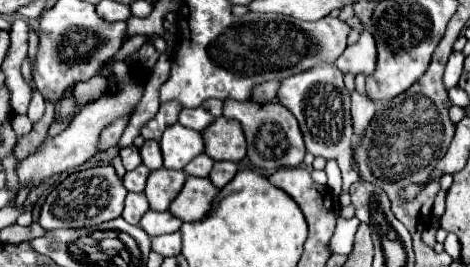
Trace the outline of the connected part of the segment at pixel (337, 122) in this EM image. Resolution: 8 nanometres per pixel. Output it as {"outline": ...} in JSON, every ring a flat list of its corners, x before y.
{"outline":[[317,65,315,69,303,71,295,77,287,77,281,87,279,87,279,103,285,105,299,121,307,151,313,153,315,157,321,155,325,159,337,159,341,173,343,173,343,191,349,191,351,183,359,179,359,173,351,169,351,115,349,115,349,105,351,97,345,89,343,83,343,73,335,69,333,65]]}

